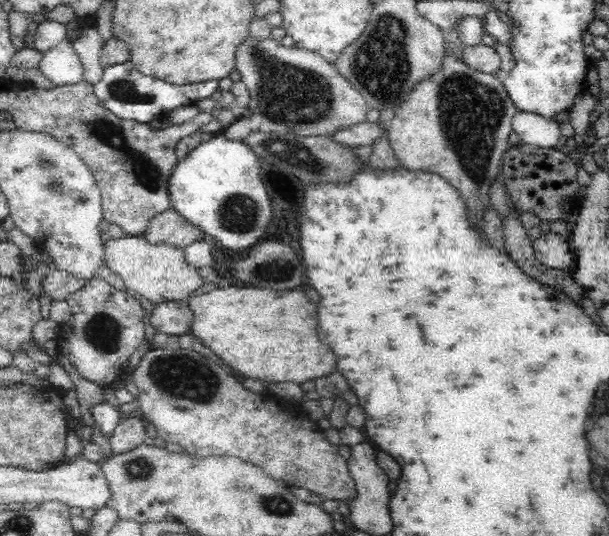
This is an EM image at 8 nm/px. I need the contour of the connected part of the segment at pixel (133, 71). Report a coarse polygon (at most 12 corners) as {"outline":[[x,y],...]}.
{"outline":[[129,60],[93,90],[123,120],[148,124],[209,98],[213,80],[177,86]]}

